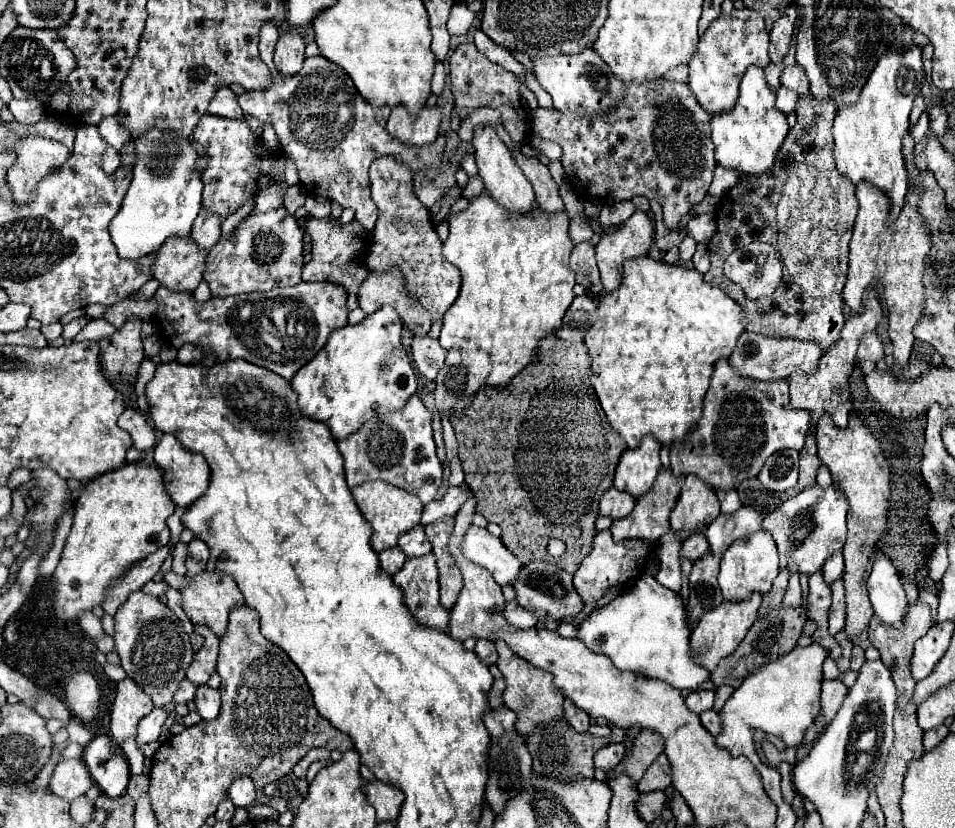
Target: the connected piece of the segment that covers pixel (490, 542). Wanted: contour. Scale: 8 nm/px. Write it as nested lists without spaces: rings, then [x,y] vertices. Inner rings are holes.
[[[471,525],[471,529],[467,531],[461,551],[467,559],[491,571],[493,579],[499,585],[513,585],[523,567],[523,563],[503,545],[499,537],[493,537],[487,529],[475,525]]]

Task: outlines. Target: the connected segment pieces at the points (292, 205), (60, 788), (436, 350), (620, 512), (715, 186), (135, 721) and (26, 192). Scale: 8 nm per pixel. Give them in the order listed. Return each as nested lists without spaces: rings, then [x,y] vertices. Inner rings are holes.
[[[301,183],[287,189],[287,193],[283,197],[283,205],[291,215],[297,211],[297,207],[301,207],[305,203],[305,193],[303,191],[305,191],[305,187]]]
[[[69,759],[57,763],[51,777],[51,791],[57,797],[71,803],[75,797],[85,795],[89,787],[93,787],[93,779],[81,759]]]
[[[429,335],[413,339],[411,355],[413,355],[415,369],[425,379],[431,379],[431,381],[437,377],[437,371],[445,363],[445,349],[435,339],[429,339]]]
[[[611,489],[607,491],[601,501],[599,501],[599,513],[607,515],[611,519],[623,519],[627,517],[635,507],[635,497],[631,497],[629,493],[623,493],[619,489]]]
[[[721,165],[715,167],[715,175],[713,175],[713,181],[709,185],[709,195],[713,197],[723,197],[731,187],[735,187],[739,181],[739,175],[737,173],[731,173],[729,169],[723,169]]]
[[[123,679],[117,685],[117,697],[111,707],[111,743],[115,749],[121,749],[125,739],[137,737],[139,721],[151,713],[153,701],[147,693],[133,681]]]
[[[25,135],[13,147],[19,161],[9,169],[7,183],[11,187],[13,199],[19,205],[31,203],[31,195],[37,189],[37,183],[63,167],[71,157],[69,149],[51,139],[43,139],[39,135]]]

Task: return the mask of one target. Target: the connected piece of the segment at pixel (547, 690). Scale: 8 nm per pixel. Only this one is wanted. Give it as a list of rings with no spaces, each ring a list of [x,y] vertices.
[[[497,641],[495,645],[497,645],[497,651],[499,651],[497,667],[503,673],[505,683],[507,683],[507,689],[503,693],[503,701],[505,701],[505,707],[509,707],[509,709],[513,709],[517,713],[517,725],[515,725],[517,731],[521,735],[529,735],[529,733],[533,733],[533,729],[539,723],[561,719],[563,717],[563,699],[565,697],[559,693],[559,689],[555,689],[551,673],[547,673],[543,669],[537,669],[537,667],[531,667],[529,661],[515,655],[507,647],[507,643]]]

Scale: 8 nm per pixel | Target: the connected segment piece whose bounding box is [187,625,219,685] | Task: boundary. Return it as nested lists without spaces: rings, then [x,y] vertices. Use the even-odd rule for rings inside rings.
[[[195,625],[195,633],[205,637],[205,645],[195,653],[193,663],[187,669],[187,679],[195,681],[195,685],[205,685],[215,671],[217,653],[219,653],[219,637],[215,637],[211,629],[201,625]]]

